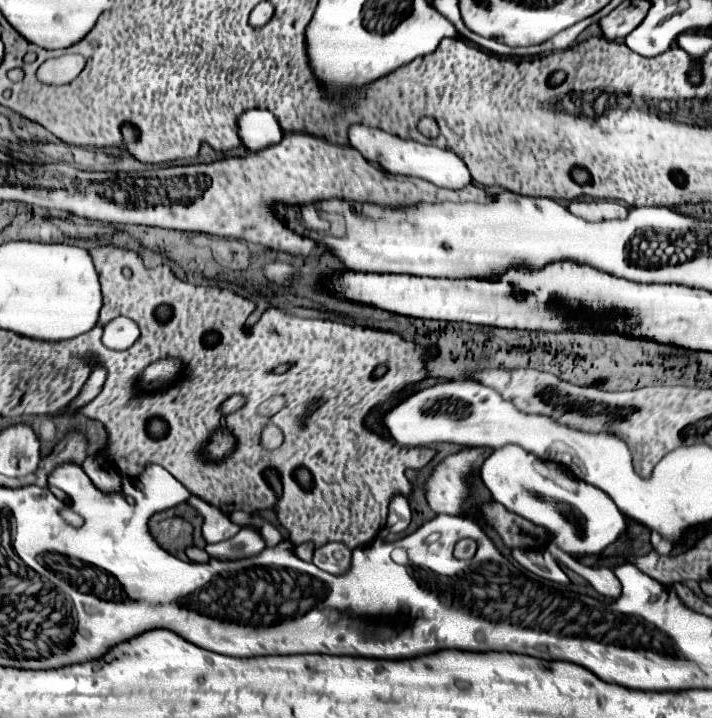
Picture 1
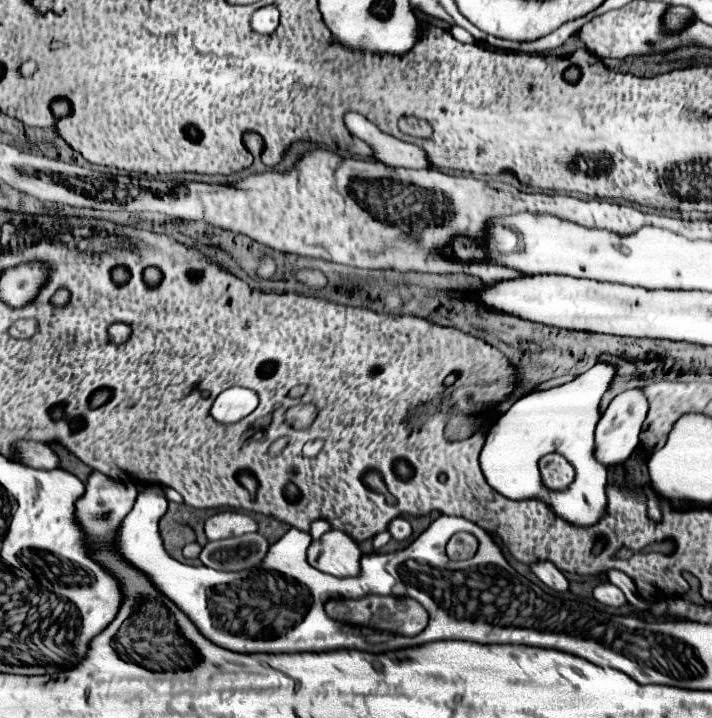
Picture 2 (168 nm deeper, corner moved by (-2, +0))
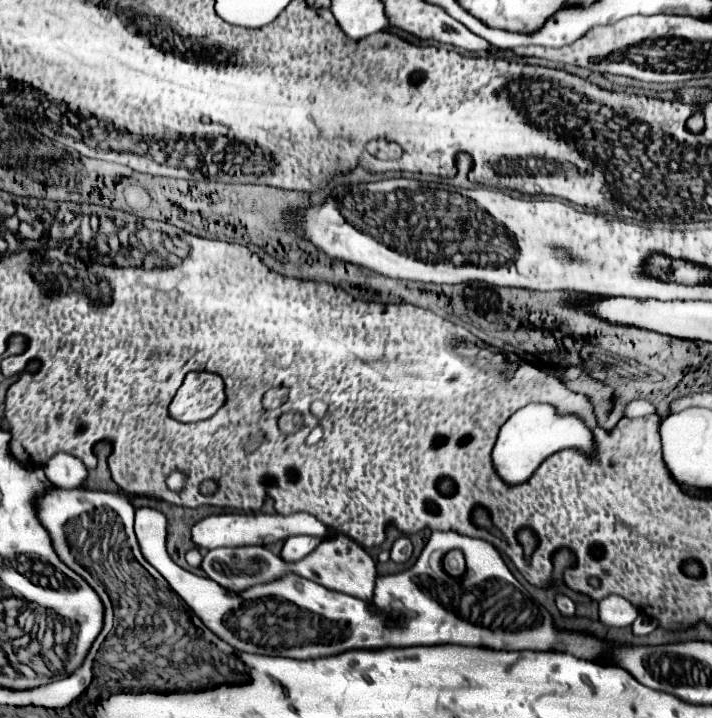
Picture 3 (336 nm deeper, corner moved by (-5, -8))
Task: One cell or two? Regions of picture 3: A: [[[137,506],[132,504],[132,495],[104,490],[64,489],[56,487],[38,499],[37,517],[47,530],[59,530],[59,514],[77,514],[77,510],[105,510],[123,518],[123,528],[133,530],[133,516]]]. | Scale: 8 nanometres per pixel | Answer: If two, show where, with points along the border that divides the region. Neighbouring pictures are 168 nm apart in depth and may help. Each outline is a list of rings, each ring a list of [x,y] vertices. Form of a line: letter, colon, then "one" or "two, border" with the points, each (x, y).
A: one

